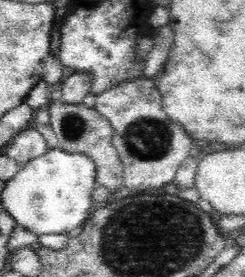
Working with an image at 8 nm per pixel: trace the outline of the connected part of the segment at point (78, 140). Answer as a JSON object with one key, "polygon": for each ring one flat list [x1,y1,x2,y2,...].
{"polygon":[[61,101,49,102,47,104,50,112,50,125,58,138,58,147,69,153,81,152,91,157,97,169,95,184,105,189,119,190,122,187,123,165,121,157,117,154,117,148,113,145,113,127,109,120,95,107,87,107,84,103,67,104]]}

